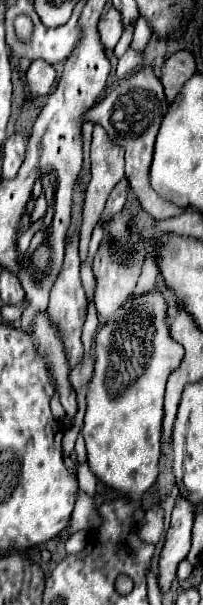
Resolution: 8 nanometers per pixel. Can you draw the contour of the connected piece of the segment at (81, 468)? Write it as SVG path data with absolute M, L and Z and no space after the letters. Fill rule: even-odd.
M87 461L78 465L77 482L81 490L85 490L90 495L95 495L97 478L91 472Z

